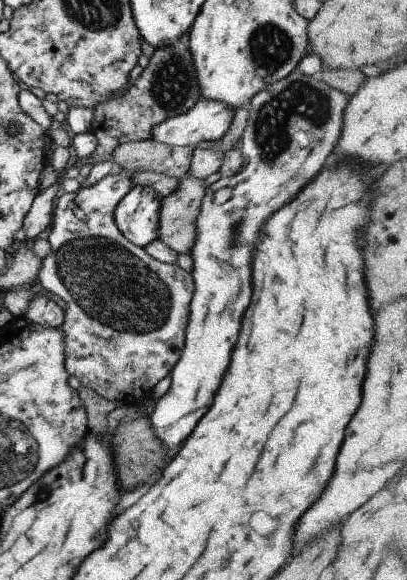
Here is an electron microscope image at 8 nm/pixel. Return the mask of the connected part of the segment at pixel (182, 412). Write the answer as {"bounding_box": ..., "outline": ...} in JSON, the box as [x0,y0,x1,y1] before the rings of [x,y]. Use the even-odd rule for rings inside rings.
{"bounding_box":[147,72,348,449],"outline":[[[291,72],[250,98],[246,107],[246,126],[240,140],[239,151],[243,156],[243,165],[234,176],[220,177],[214,184],[205,188],[205,195],[195,220],[194,244],[189,252],[193,262],[190,276],[194,292],[189,302],[184,346],[180,358],[169,372],[169,389],[160,399],[153,402],[147,412],[154,434],[167,449],[178,446],[192,432],[200,416],[208,410],[212,396],[220,386],[220,378],[228,368],[230,350],[236,344],[240,328],[240,318],[246,306],[250,304],[250,262],[254,250],[252,246],[258,240],[260,226],[270,214],[288,204],[288,200],[292,200],[296,192],[318,174],[324,164],[324,158],[336,146],[346,104],[348,98],[342,92],[326,86],[317,76],[304,76],[298,72]],[[218,188],[230,188],[230,198],[216,205],[212,202],[212,193]]]}

